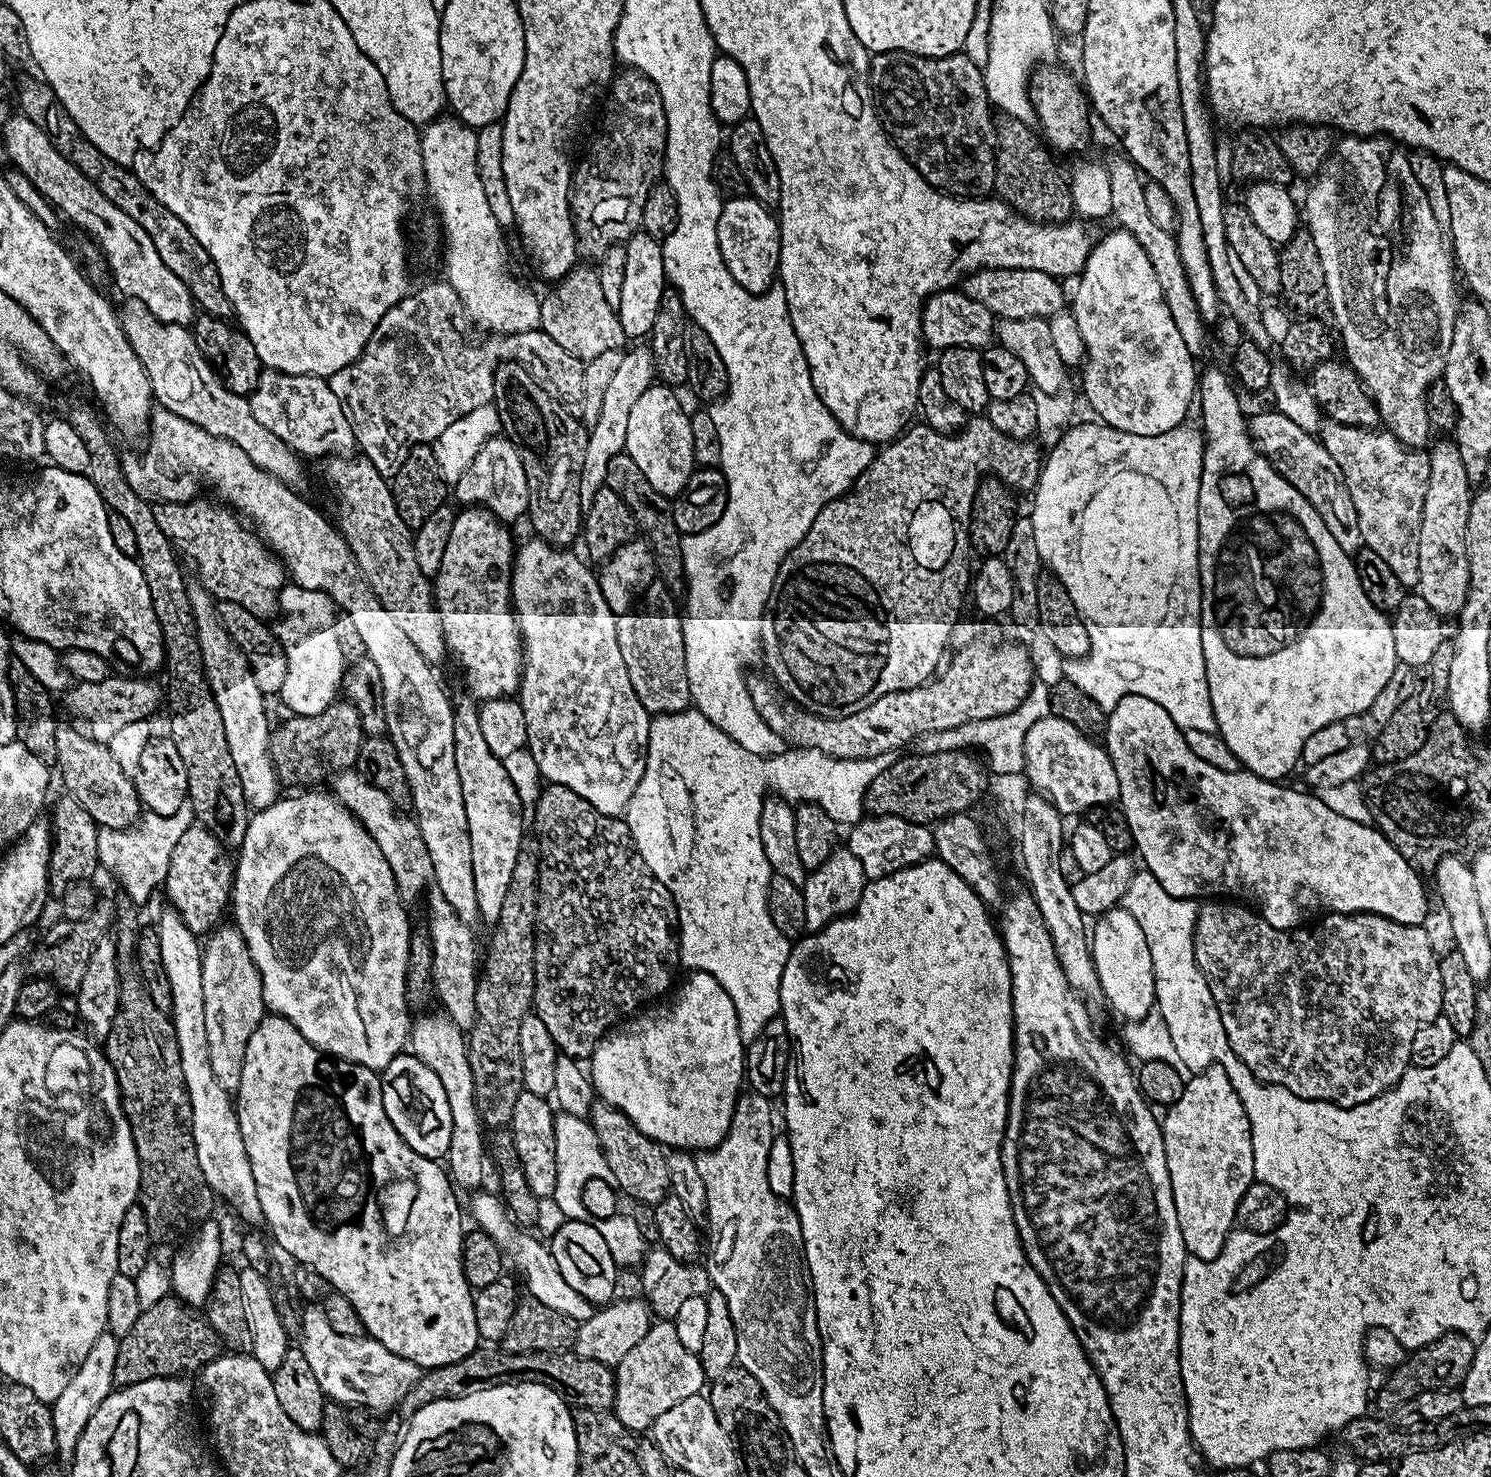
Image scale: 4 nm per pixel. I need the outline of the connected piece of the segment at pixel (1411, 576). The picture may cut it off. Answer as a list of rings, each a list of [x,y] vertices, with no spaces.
[[[1343,422],[1325,423],[1318,433],[1318,439],[1321,444],[1326,446],[1326,450],[1330,450],[1330,458],[1334,458],[1334,462],[1338,462],[1338,470],[1343,474],[1346,486],[1350,490],[1350,498],[1354,498],[1354,510],[1358,510],[1358,526],[1360,527],[1360,538],[1363,547],[1374,550],[1374,554],[1378,554],[1378,558],[1383,558],[1386,566],[1390,566],[1390,570],[1394,570],[1394,574],[1398,574],[1398,582],[1402,582],[1405,589],[1415,589],[1418,585],[1418,530],[1420,529],[1420,519],[1422,518],[1422,506],[1426,498],[1426,486],[1430,482],[1430,462],[1428,461],[1427,451],[1404,447],[1387,430],[1358,428],[1355,424],[1346,424]]]

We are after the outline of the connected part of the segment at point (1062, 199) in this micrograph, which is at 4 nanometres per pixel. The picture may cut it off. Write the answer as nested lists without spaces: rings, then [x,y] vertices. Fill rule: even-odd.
[[[997,115],[994,123],[996,126],[995,195],[1011,206],[1014,212],[1019,212],[1021,216],[1027,216],[1029,220],[1038,224],[1062,224],[1065,220],[1073,219],[1074,201],[1069,177],[1065,173],[1064,176],[1060,173],[1059,166],[1052,161],[1053,153],[1046,147],[1045,141],[1035,131],[1032,133],[1028,129],[1031,127],[1025,121],[1013,116]]]

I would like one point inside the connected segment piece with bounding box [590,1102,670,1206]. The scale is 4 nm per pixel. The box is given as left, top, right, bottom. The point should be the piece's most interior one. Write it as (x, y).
(638, 1165)

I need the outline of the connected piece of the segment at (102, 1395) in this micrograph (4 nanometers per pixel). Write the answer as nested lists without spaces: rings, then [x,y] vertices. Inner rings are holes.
[[[107,1330],[104,1331],[98,1338],[98,1342],[90,1346],[90,1354],[86,1354],[86,1362],[78,1366],[66,1390],[62,1390],[57,1400],[51,1401],[56,1456],[61,1461],[72,1461],[78,1450],[78,1440],[82,1438],[82,1430],[86,1430],[90,1418],[94,1418],[94,1410],[98,1410],[98,1406],[102,1406],[104,1399],[114,1390],[114,1362],[118,1359],[119,1346],[120,1337]]]

